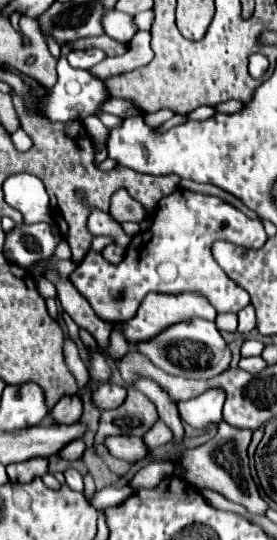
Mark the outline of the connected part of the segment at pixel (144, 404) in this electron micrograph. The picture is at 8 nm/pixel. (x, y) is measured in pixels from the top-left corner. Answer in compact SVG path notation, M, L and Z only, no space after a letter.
M128 387L126 399L120 407L112 411L102 411L100 427L96 437L104 439L106 435L138 435L142 437L158 421L158 411L146 395Z

